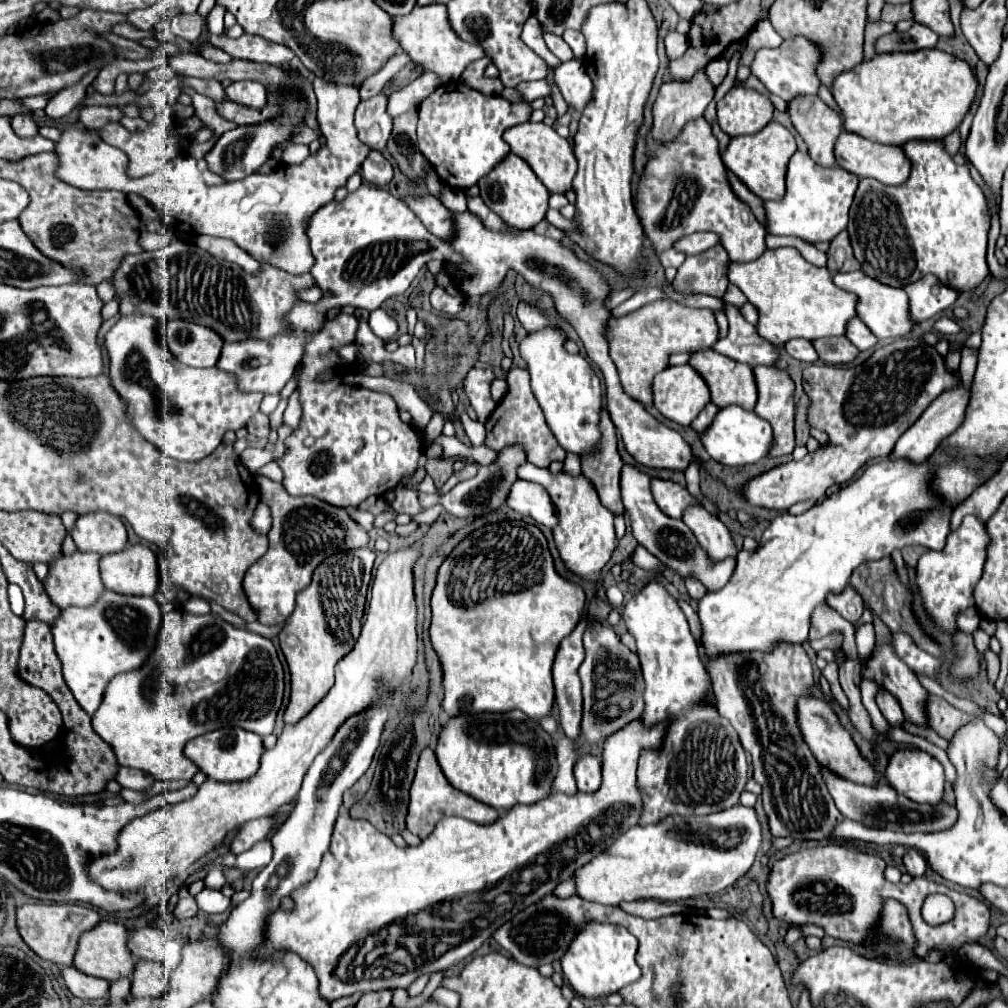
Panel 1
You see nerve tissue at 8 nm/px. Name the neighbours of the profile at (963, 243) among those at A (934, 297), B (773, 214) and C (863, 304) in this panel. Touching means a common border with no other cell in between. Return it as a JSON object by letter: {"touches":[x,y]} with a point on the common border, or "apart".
{"A":{"touches":[938,278]},"B":{"touches":[851,204]},"C":{"touches":[880,281]}}

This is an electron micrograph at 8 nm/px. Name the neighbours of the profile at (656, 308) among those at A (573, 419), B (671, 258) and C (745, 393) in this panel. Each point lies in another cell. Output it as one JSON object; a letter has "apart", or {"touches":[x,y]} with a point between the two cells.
{"A":"apart","B":"apart","C":{"touches":[701,348]}}

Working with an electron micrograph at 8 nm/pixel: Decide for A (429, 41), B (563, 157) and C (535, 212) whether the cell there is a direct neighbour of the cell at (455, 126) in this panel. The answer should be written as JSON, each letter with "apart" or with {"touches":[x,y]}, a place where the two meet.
{"A":{"touches":[450,81]},"B":{"touches":[508,128]},"C":{"touches":[491,168]}}

